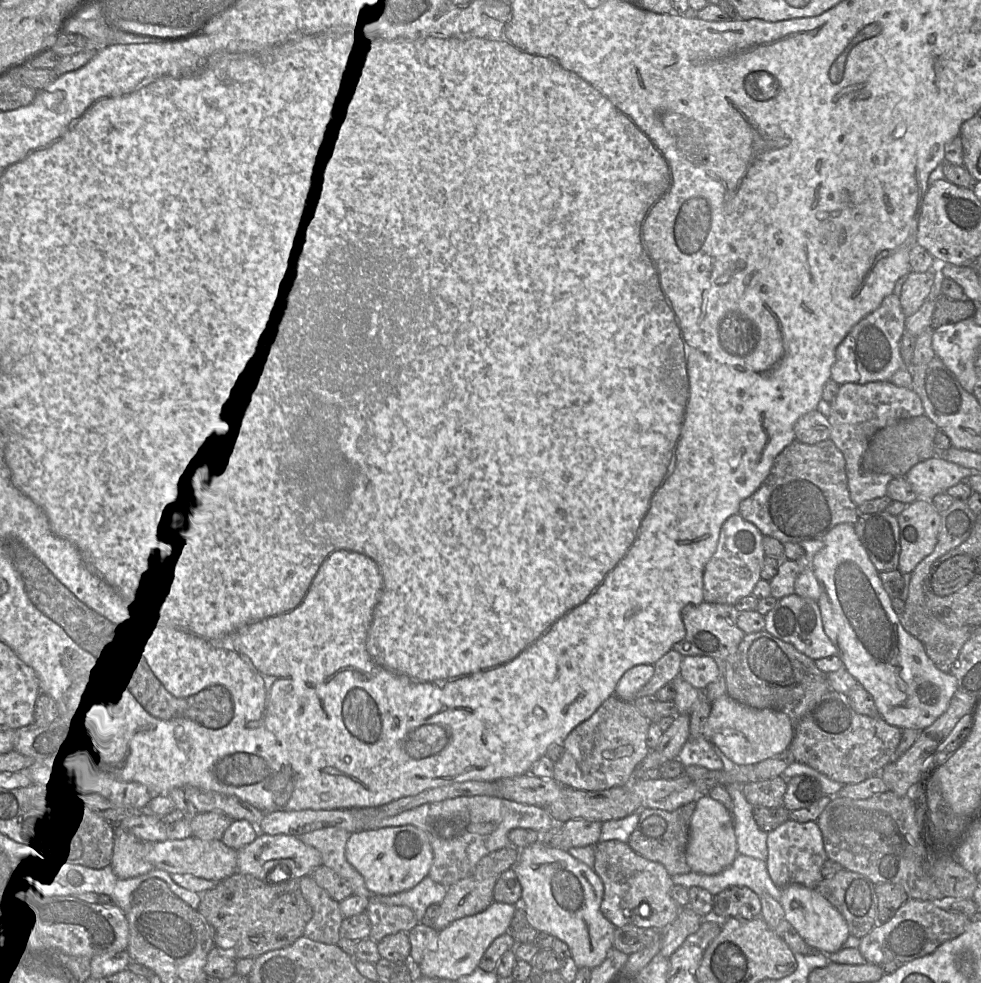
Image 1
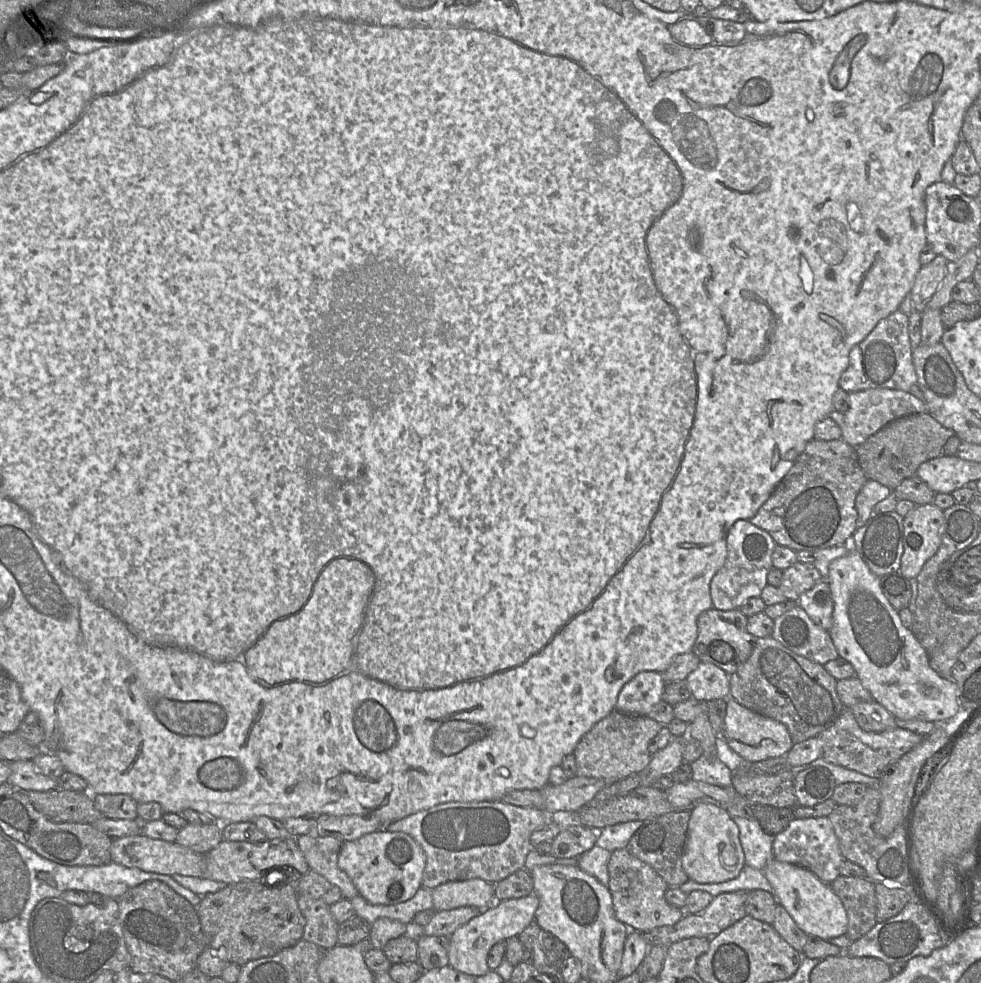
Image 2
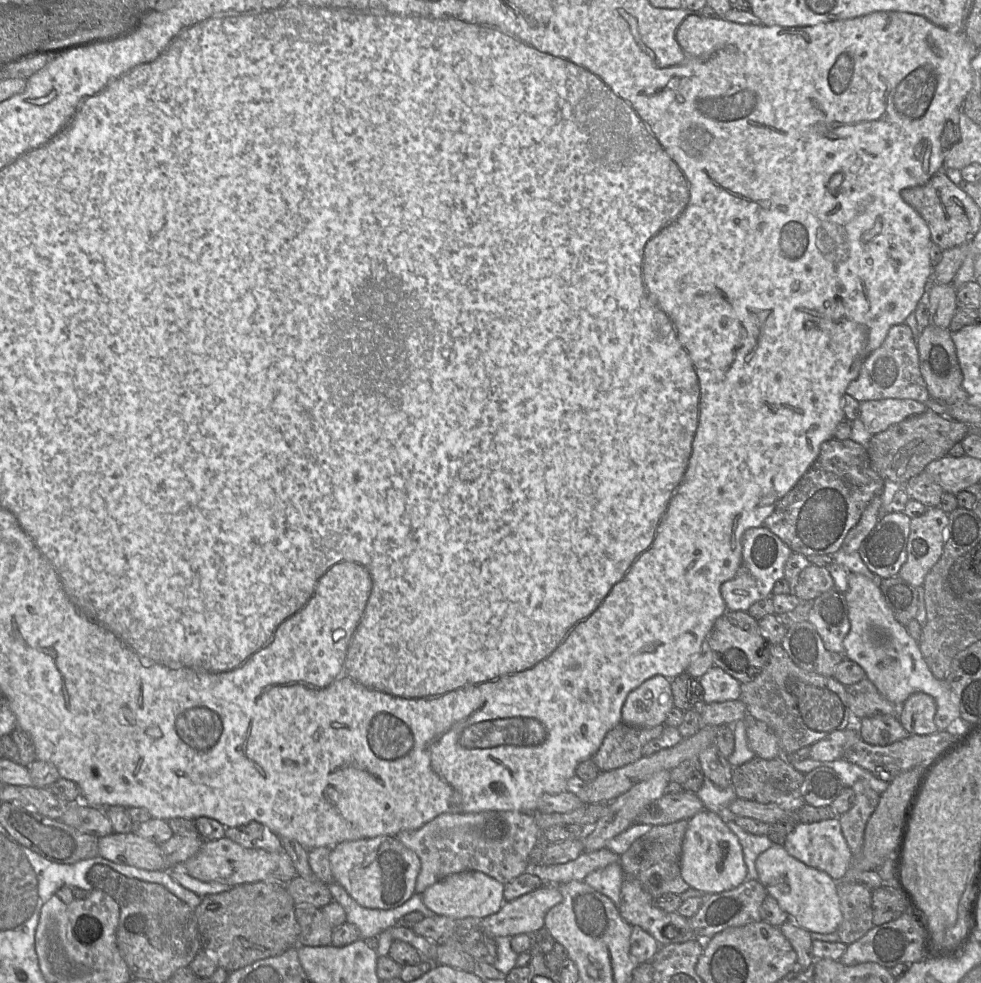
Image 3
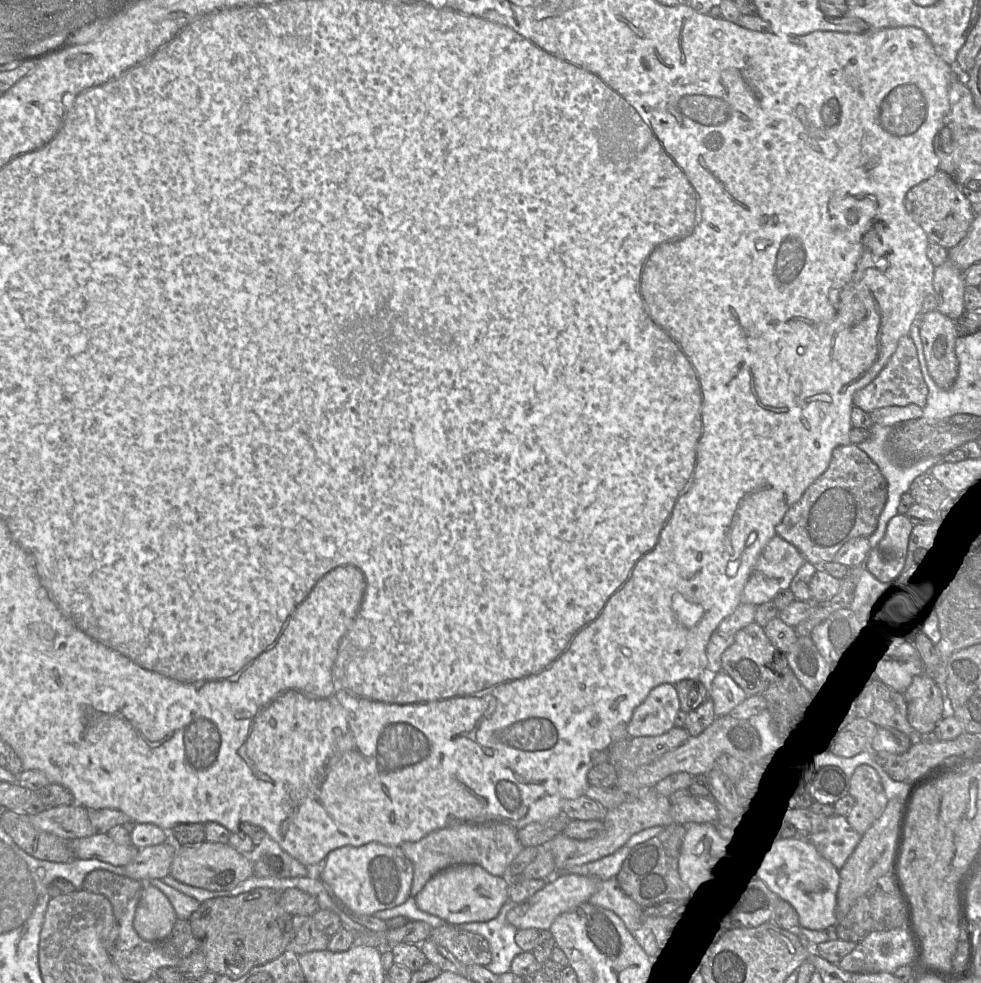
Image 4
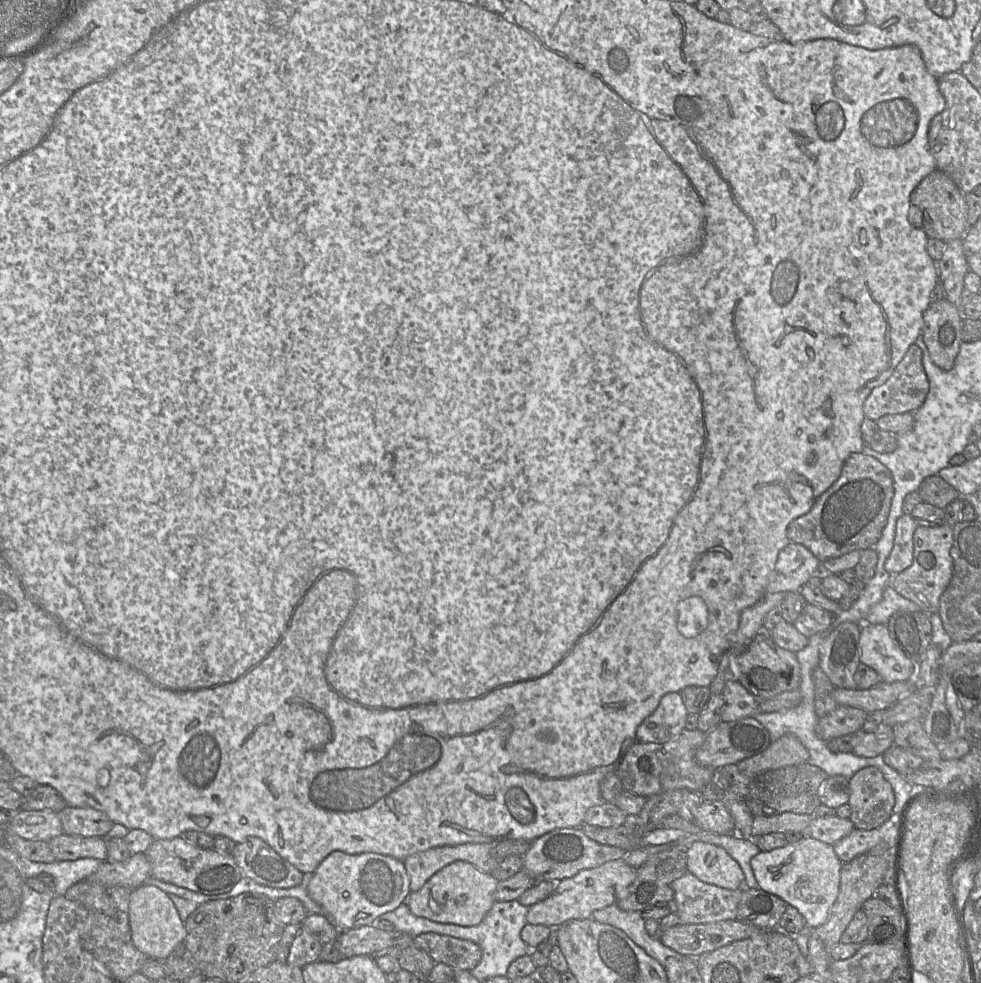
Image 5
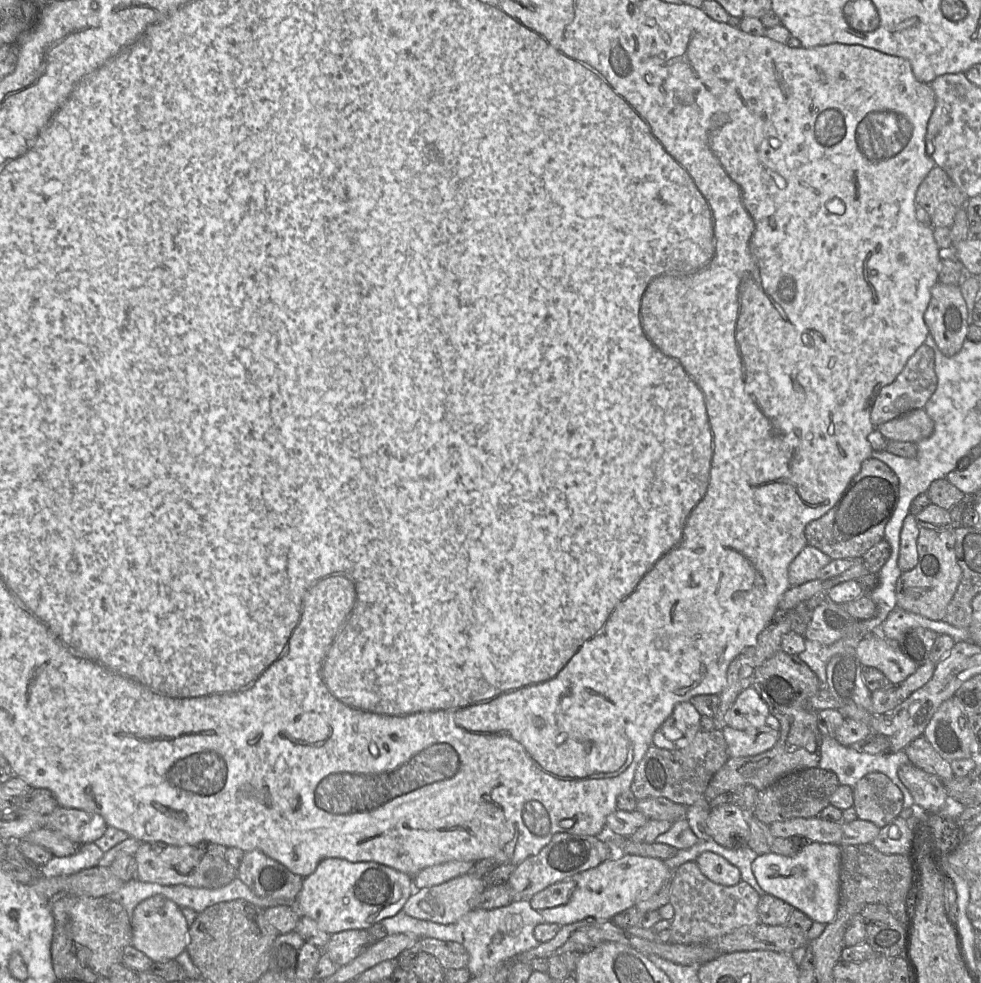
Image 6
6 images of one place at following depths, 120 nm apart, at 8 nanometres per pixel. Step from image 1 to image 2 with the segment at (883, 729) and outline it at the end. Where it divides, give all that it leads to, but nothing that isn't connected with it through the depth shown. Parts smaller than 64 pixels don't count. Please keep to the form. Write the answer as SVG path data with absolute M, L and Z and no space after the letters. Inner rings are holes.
M847 708L833 726L816 737L823 741L821 758L825 761L876 779L880 779L893 763L917 746L924 738L898 726L882 732L864 731L856 721L851 709Z

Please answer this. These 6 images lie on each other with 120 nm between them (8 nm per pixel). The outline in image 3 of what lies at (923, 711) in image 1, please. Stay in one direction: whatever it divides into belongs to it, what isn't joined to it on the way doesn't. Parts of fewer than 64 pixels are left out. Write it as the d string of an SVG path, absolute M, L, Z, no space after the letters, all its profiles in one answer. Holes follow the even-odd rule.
M852 573L844 594L848 605L850 630L843 644L844 658L858 663L879 692L895 704L903 704L909 696L924 692L936 702L935 724L938 731L946 731L952 721L961 717L956 699L946 680L937 679L922 656L919 643L899 623L887 605L880 587L868 577Z

